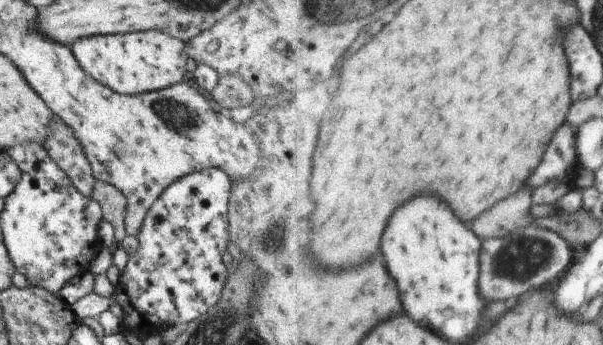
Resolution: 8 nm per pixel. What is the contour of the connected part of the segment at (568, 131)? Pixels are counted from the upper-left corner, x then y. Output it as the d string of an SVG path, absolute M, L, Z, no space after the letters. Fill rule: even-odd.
M567 123L555 133L555 137L544 154L542 163L528 179L526 186L532 189L554 181L563 179L573 183L571 171L582 168L577 156L577 128L569 128ZM570 169L570 174L566 173Z

